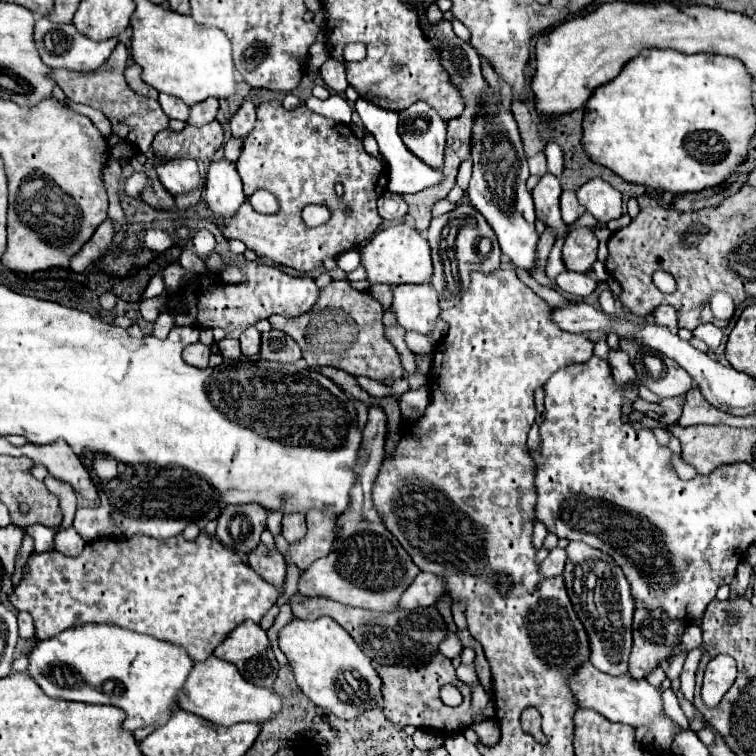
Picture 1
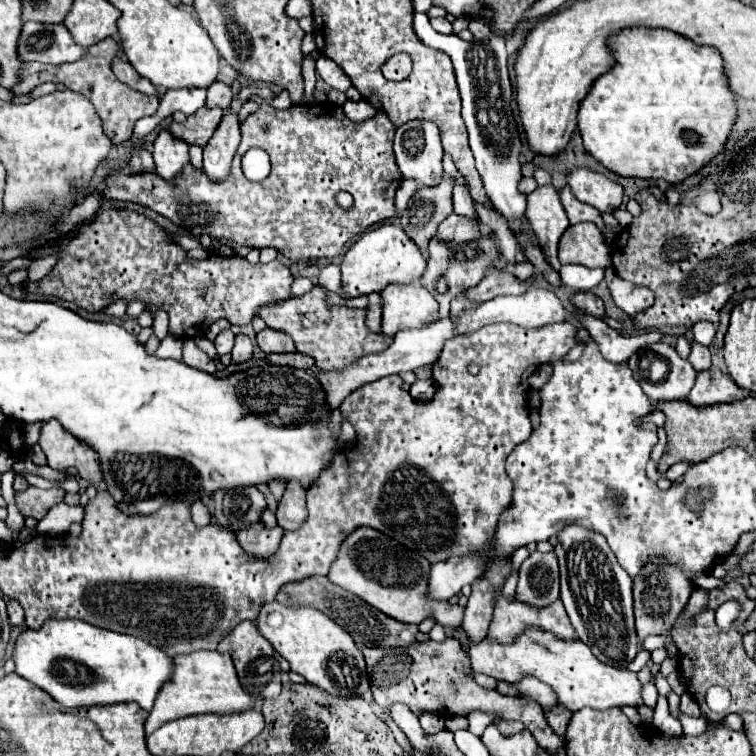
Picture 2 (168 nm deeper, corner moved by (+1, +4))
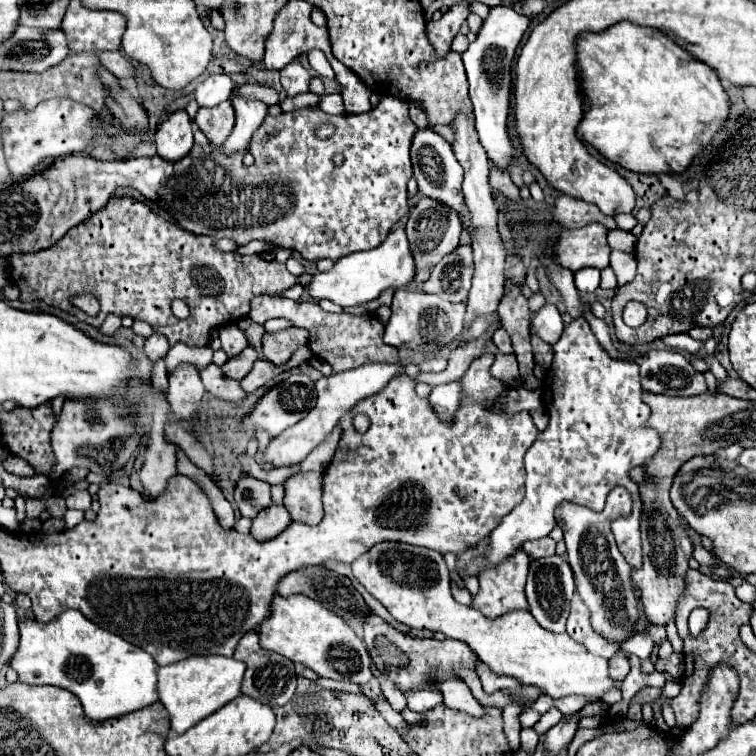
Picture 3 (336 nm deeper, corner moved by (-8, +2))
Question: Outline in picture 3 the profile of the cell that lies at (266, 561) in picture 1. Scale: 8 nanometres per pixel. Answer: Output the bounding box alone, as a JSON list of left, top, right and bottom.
[251,502,291,540]

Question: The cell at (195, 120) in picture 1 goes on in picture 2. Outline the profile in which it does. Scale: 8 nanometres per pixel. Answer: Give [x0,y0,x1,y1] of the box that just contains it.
[206,82,232,108]

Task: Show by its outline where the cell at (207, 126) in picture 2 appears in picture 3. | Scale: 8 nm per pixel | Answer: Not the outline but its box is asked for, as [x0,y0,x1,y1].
[195,102,235,144]

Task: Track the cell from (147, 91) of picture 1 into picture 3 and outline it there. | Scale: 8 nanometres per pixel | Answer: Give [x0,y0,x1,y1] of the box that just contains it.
[97,50,133,78]

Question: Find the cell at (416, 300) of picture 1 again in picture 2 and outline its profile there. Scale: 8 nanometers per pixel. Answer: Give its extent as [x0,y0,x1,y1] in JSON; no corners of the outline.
[382,284,438,336]

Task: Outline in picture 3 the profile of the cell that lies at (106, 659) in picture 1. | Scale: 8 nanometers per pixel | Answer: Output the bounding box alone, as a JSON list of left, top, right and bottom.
[9,610,157,720]

